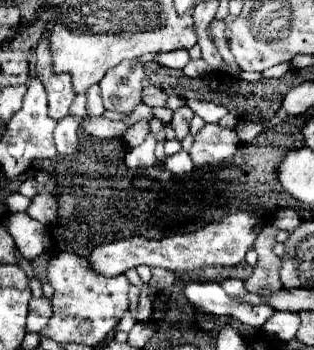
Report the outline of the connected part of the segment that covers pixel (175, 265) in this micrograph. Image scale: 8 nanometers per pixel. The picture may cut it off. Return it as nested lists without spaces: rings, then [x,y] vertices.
[[[235,212],[223,216],[217,222],[209,222],[203,228],[189,232],[189,234],[175,234],[161,240],[145,240],[145,238],[127,238],[117,240],[111,244],[101,244],[89,256],[91,266],[105,276],[119,276],[125,274],[129,268],[145,266],[161,266],[173,272],[179,270],[197,270],[203,266],[237,266],[245,254],[253,248],[257,234],[261,232],[261,224],[257,214],[253,212]]]

